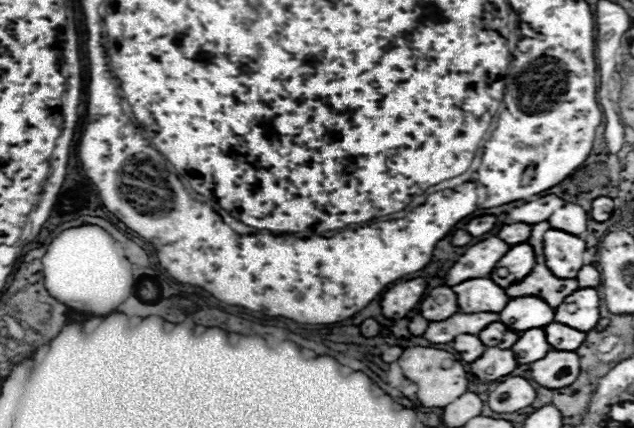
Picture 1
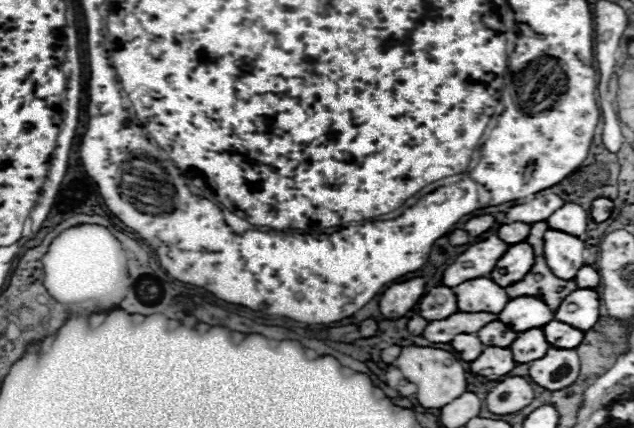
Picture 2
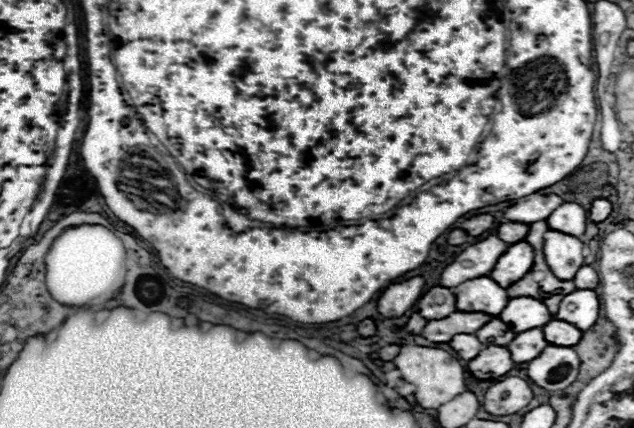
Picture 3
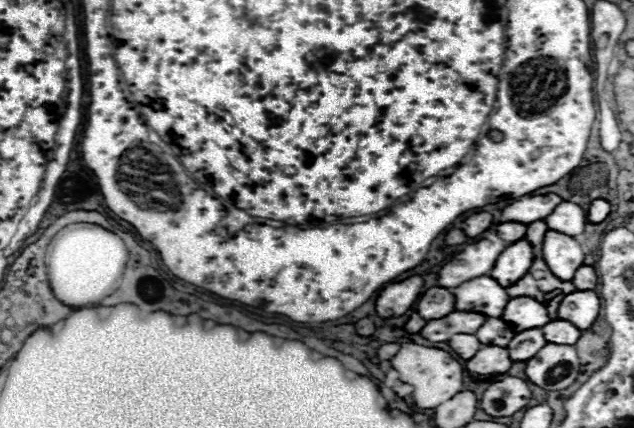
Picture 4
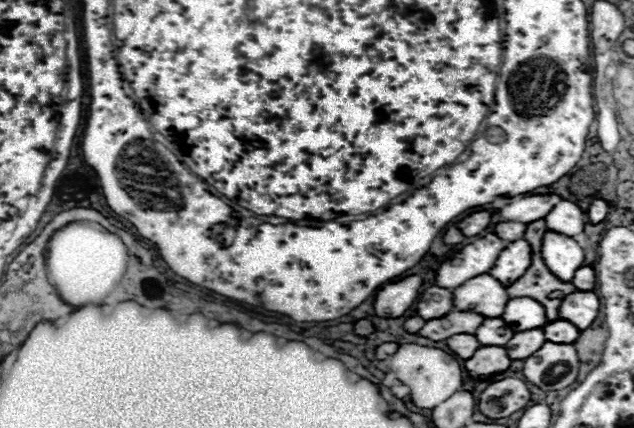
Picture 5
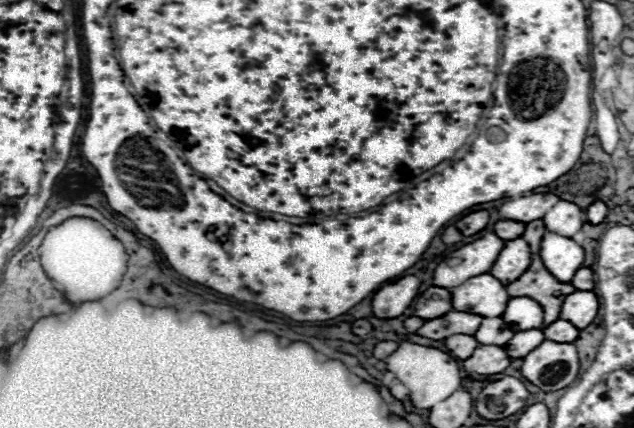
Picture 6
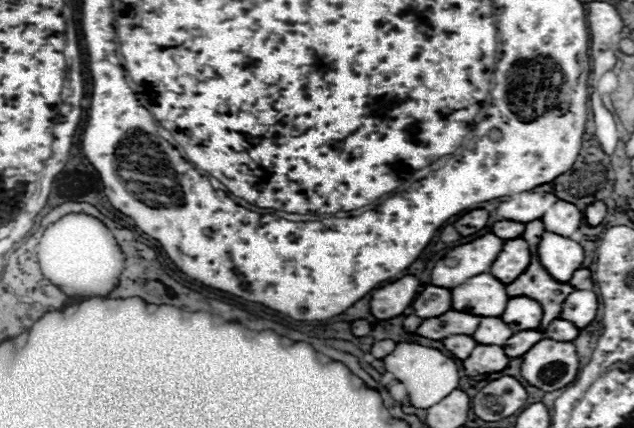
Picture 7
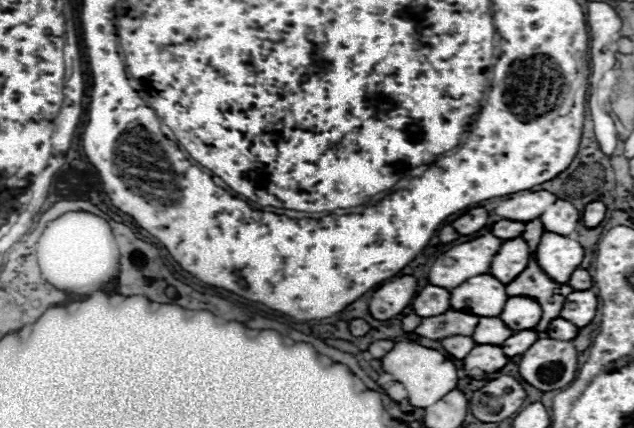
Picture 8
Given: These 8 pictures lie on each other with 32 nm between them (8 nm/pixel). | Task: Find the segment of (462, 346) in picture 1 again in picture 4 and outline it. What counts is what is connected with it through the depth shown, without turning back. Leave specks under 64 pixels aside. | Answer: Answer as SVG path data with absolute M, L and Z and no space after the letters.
M456 334L448 340L448 346L462 358L462 360L470 360L478 348L482 348L482 344L478 342L478 338L474 334Z

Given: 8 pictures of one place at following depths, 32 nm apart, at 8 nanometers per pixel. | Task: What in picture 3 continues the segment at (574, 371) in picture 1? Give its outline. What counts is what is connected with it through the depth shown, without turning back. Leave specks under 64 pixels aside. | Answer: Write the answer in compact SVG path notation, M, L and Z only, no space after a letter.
M548 344L534 360L528 362L528 378L540 388L554 392L568 388L580 370L580 360L574 348Z

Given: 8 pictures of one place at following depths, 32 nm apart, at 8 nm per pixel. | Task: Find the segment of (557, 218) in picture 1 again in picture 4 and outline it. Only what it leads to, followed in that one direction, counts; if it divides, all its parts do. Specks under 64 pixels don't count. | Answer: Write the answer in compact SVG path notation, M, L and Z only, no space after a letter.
M560 202L546 218L546 226L556 232L564 232L566 236L578 236L586 226L586 212L572 202Z

